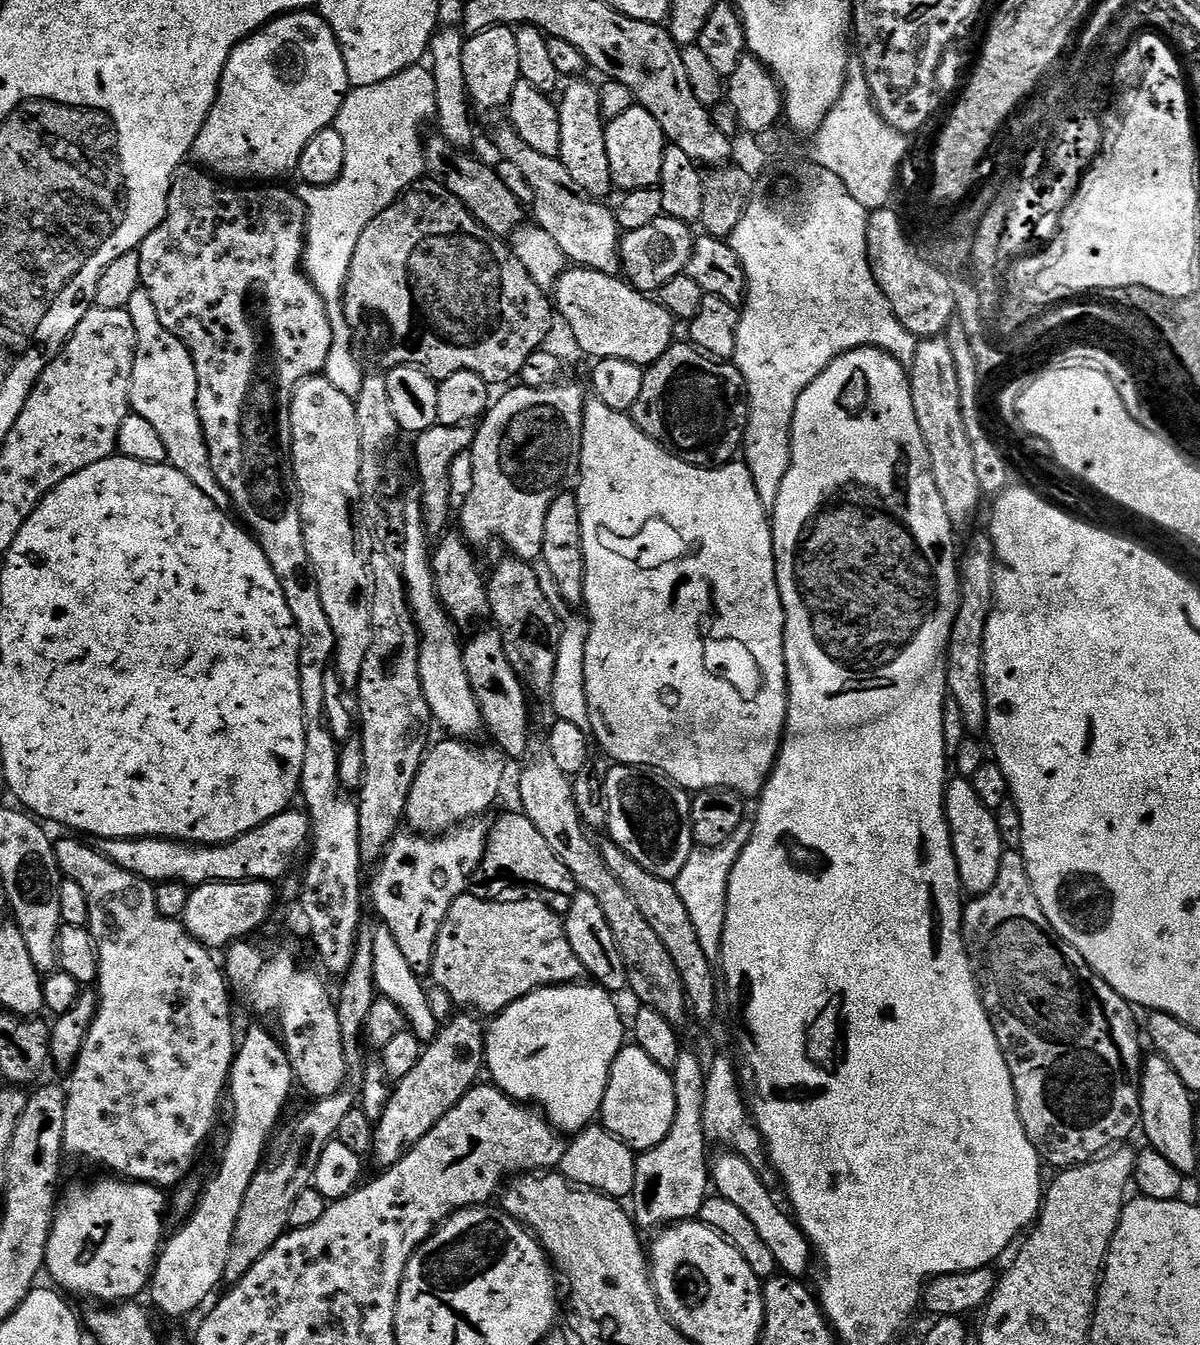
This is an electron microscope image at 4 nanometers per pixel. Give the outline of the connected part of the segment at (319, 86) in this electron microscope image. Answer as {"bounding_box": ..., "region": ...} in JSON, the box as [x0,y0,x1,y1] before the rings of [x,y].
{"bounding_box":[190,11,350,182],"region":[[[319,11],[285,12],[277,16],[275,20],[265,24],[264,27],[259,28],[257,32],[252,33],[247,40],[243,40],[230,54],[224,72],[220,75],[220,89],[216,95],[216,101],[202,126],[202,130],[198,134],[198,138],[194,142],[190,153],[191,159],[193,161],[196,159],[200,163],[197,165],[201,169],[207,170],[211,175],[223,178],[228,182],[276,182],[272,180],[278,179],[279,176],[288,176],[291,172],[293,175],[299,169],[302,150],[306,150],[310,138],[314,138],[314,134],[318,134],[322,129],[331,128],[335,125],[336,115],[340,112],[342,102],[349,91],[350,85],[346,74],[346,62],[342,58],[340,43],[334,34],[334,30],[330,30],[327,22],[320,17]]]}

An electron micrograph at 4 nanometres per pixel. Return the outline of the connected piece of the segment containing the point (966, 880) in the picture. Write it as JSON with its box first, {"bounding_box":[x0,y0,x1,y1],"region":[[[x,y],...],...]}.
{"bounding_box":[944,778,1006,897],"region":[[[968,778],[949,779],[948,786],[944,789],[944,809],[958,862],[960,887],[969,897],[978,897],[988,892],[994,882],[998,882],[1006,851],[1006,841],[996,821],[996,813],[993,809],[982,806],[982,798],[978,798],[972,781]]]}

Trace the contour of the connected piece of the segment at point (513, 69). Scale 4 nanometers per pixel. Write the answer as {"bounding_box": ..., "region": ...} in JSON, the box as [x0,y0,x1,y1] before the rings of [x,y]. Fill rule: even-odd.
{"bounding_box":[462,24,522,112],"region":[[[499,24],[493,28],[487,28],[485,32],[480,32],[477,36],[468,36],[462,50],[462,74],[466,74],[469,101],[479,111],[480,108],[484,112],[492,112],[495,108],[507,109],[510,98],[514,94],[514,86],[522,83],[520,67],[518,66],[518,42],[515,31],[511,27]]]}

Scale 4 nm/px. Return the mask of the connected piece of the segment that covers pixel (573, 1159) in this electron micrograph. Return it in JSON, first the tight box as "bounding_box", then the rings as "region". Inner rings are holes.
{"bounding_box":[558,1126,637,1198],"region":[[[589,1126],[568,1140],[568,1149],[566,1154],[562,1154],[558,1172],[573,1186],[591,1188],[593,1192],[601,1192],[613,1198],[628,1198],[634,1190],[636,1157],[637,1153],[607,1128]]]}

